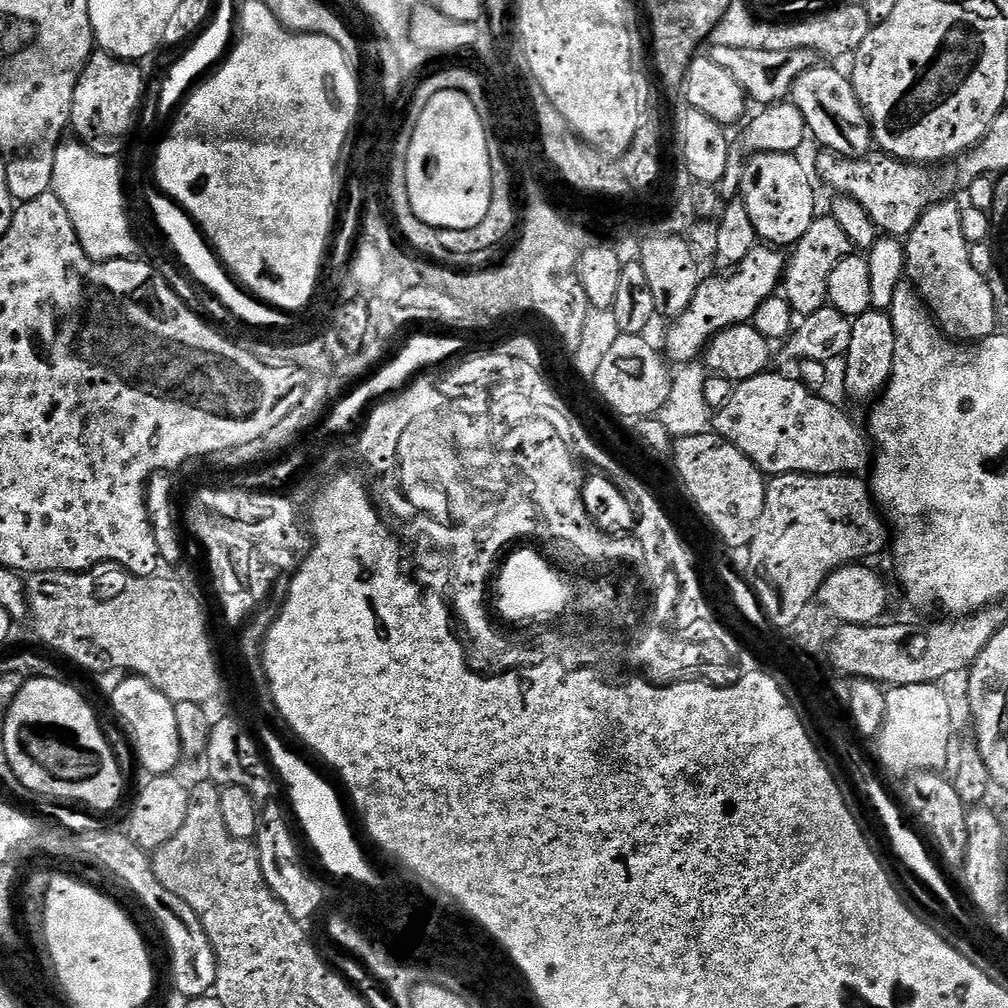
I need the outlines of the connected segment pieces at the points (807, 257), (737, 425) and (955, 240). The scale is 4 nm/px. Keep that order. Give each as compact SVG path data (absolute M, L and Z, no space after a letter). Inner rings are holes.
M820 214L810 226L810 230L802 234L802 238L791 252L784 265L782 295L792 307L793 313L803 318L829 305L830 274L834 271L834 266L842 262L842 258L853 255L854 245L850 234L846 234L842 226L838 226L838 222L832 215Z
M769 370L749 380L741 380L733 387L730 398L714 412L714 431L726 442L738 446L765 477L801 472L811 476L843 476L860 474L869 467L874 458L874 445L867 435L839 408L824 396L812 392L799 379L779 376Z
M945 199L922 214L918 226L906 238L904 266L907 279L940 325L941 332L957 342L979 342L998 332L994 294L990 294L986 277L978 274L970 262L970 248L962 234L961 205L954 201Z

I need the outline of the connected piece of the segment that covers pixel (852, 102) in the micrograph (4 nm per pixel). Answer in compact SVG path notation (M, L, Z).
M817 66L806 70L794 82L791 103L796 104L805 119L805 126L811 139L816 139L821 149L836 152L846 160L862 160L873 151L872 123L858 102L851 79L836 68Z

